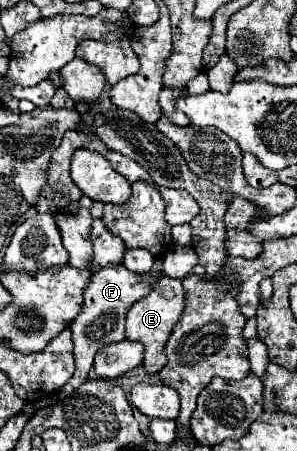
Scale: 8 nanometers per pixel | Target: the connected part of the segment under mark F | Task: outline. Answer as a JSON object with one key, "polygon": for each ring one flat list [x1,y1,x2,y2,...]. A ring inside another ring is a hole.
{"polygon":[[160,259,154,261,154,267,150,269,148,279,146,279,146,275,132,273,122,263,106,265,104,269,92,273,92,277,84,289,84,305,82,305,80,317,76,317,76,321,72,321,72,325,70,325,72,341,74,341,76,371,70,377,68,385,64,385,64,389,56,389,56,393,52,393,50,397,60,397,60,399,68,397,68,393,72,393,72,389,80,387,88,379,88,373,90,373,90,367,94,363,94,355,98,353,98,349,102,349,104,345,116,343,116,341,124,341,124,319,126,319,128,307,132,303,136,303,138,299,142,299,160,275,162,275]]}

